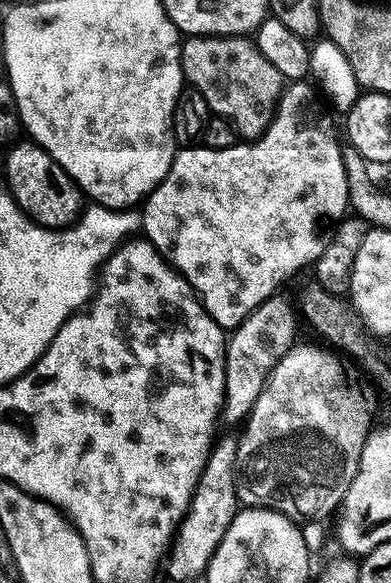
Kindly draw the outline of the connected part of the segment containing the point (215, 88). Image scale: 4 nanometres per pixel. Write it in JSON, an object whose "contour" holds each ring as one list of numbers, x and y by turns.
{"contour":[[190,36,181,46,182,77,207,102,210,113,228,120,242,141,258,140,273,121,273,113,277,111,277,101,283,91,283,77,257,48,252,39,244,36]]}

